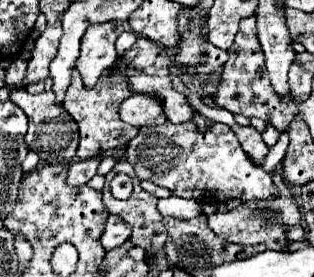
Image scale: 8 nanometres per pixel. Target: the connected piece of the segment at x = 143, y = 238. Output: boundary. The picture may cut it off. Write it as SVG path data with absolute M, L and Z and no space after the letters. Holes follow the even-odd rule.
M120 157L120 159L118 159L118 163L116 163L116 167L114 167L114 169L106 175L106 185L104 185L104 191L102 191L102 201L104 201L104 205L108 207L108 211L110 211L110 213L120 215L120 217L122 217L122 219L124 219L124 221L132 227L132 237L130 237L130 241L132 241L134 245L144 247L144 251L146 251L146 253L152 253L152 255L156 255L156 253L158 253L158 249L162 249L162 247L164 247L166 231L164 231L162 215L160 215L160 211L156 209L158 199L156 199L154 195L146 193L146 191L140 187L140 179L136 177L134 167L126 161L126 157ZM118 173L126 173L126 175L130 175L130 177L132 177L132 181L134 181L134 191L132 191L132 195L130 195L126 201L118 201L118 199L114 199L114 197L112 197L112 193L110 193L110 181L112 181L112 177L114 177L114 175L118 175Z

